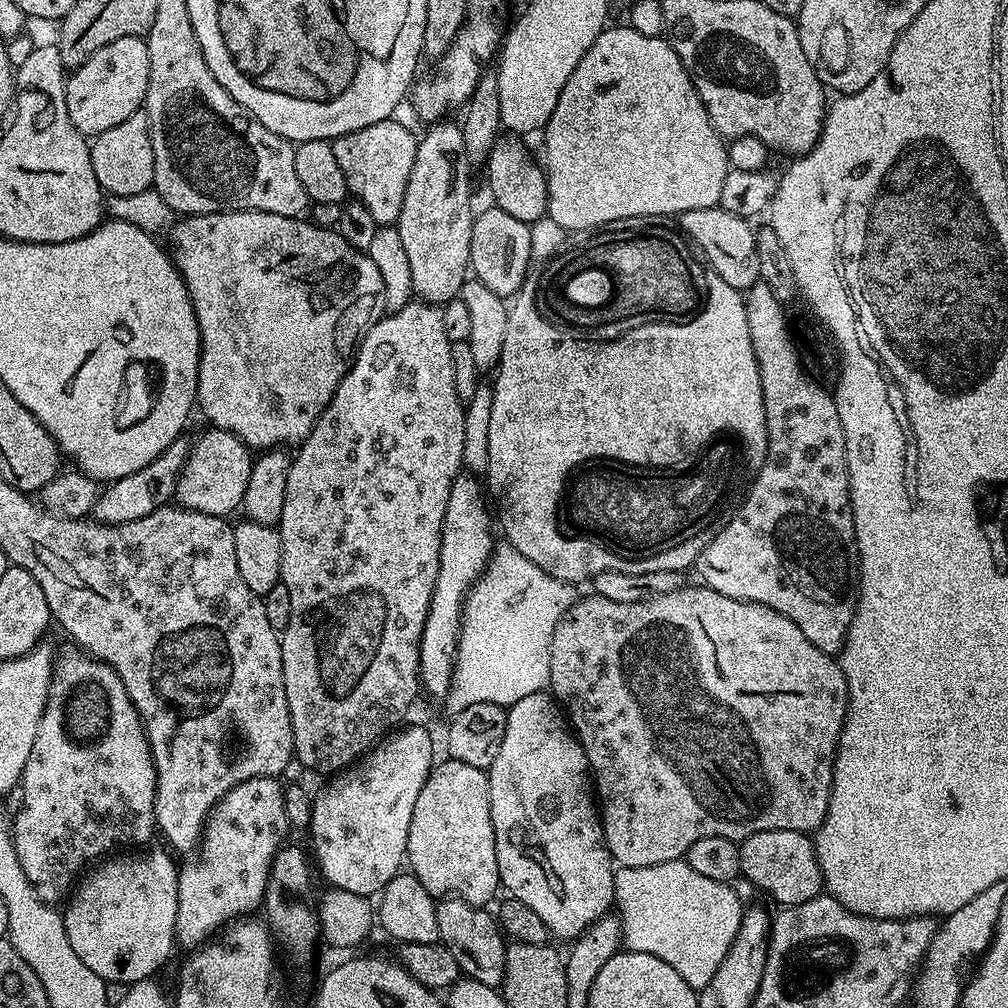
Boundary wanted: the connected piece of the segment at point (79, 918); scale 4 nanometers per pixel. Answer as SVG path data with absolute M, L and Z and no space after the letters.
M148 850L137 851L140 852L137 856L116 854L97 863L93 867L97 868L79 881L80 889L78 884L67 901L68 909L62 912L66 938L70 938L74 954L78 954L78 958L82 958L82 962L86 962L86 966L90 966L90 970L105 982L122 982L131 986L155 977L155 972L171 958L176 944L174 922L178 914L178 864L171 860L173 857L167 851L144 851Z

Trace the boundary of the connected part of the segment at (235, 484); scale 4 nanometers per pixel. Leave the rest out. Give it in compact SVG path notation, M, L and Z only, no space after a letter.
M209 427L207 431L191 445L184 469L180 471L176 483L174 500L179 507L228 518L235 508L237 511L241 507L254 456L233 432L213 427Z

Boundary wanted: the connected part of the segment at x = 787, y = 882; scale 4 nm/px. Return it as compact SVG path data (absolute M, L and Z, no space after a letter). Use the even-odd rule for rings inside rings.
M766 830L750 834L740 845L740 875L750 879L765 896L773 896L777 905L801 904L821 895L824 888L813 837L798 830Z

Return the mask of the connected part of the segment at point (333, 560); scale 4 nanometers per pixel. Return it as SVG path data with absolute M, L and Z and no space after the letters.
M409 302L402 306L397 313L385 314L375 321L364 333L355 353L352 365L342 378L338 390L330 398L330 402L324 407L324 412L316 419L316 425L310 430L310 434L303 444L295 449L291 457L291 464L286 478L285 502L282 505L282 514L278 523L280 541L282 542L282 566L280 567L280 583L290 590L290 622L279 633L280 649L282 650L282 674L286 686L286 702L290 710L290 722L292 723L293 753L297 763L299 762L310 770L328 772L332 774L349 767L355 763L365 752L369 751L384 735L393 731L401 723L400 720L408 712L408 707L416 700L416 691L421 691L420 683L420 639L426 626L426 618L430 610L430 598L434 594L434 582L438 578L438 562L440 561L440 543L442 542L442 530L446 518L446 502L450 502L450 486L454 486L456 477L461 475L464 468L464 447L462 446L462 430L464 429L465 405L458 398L454 386L454 362L452 361L451 340L446 338L446 330L442 330L442 314L435 304L423 302Z

